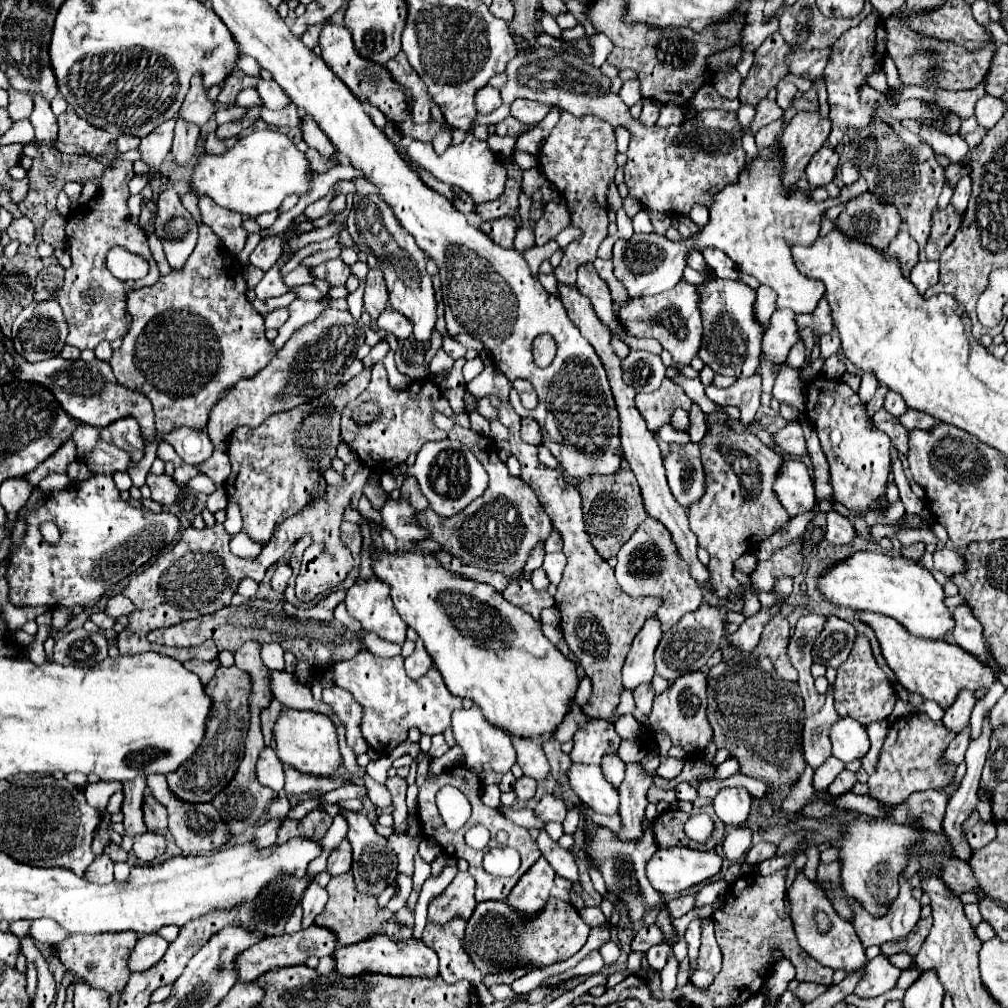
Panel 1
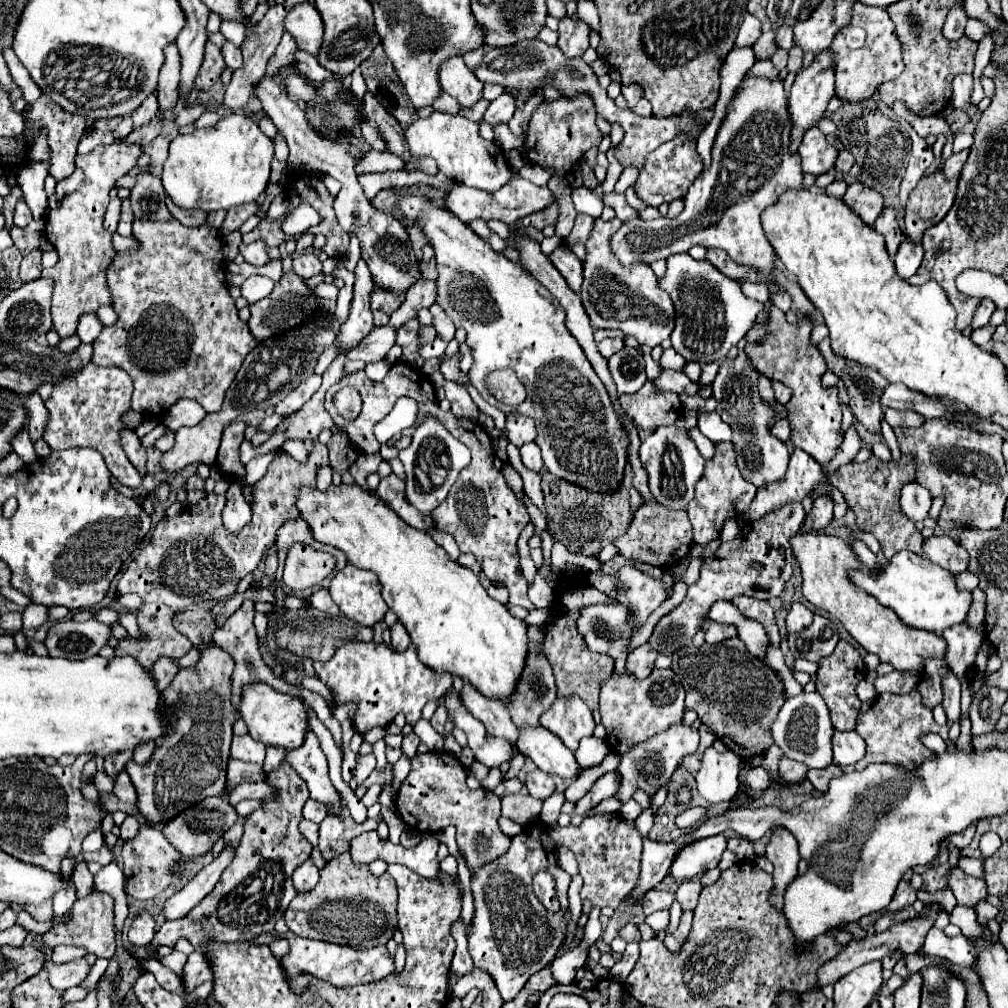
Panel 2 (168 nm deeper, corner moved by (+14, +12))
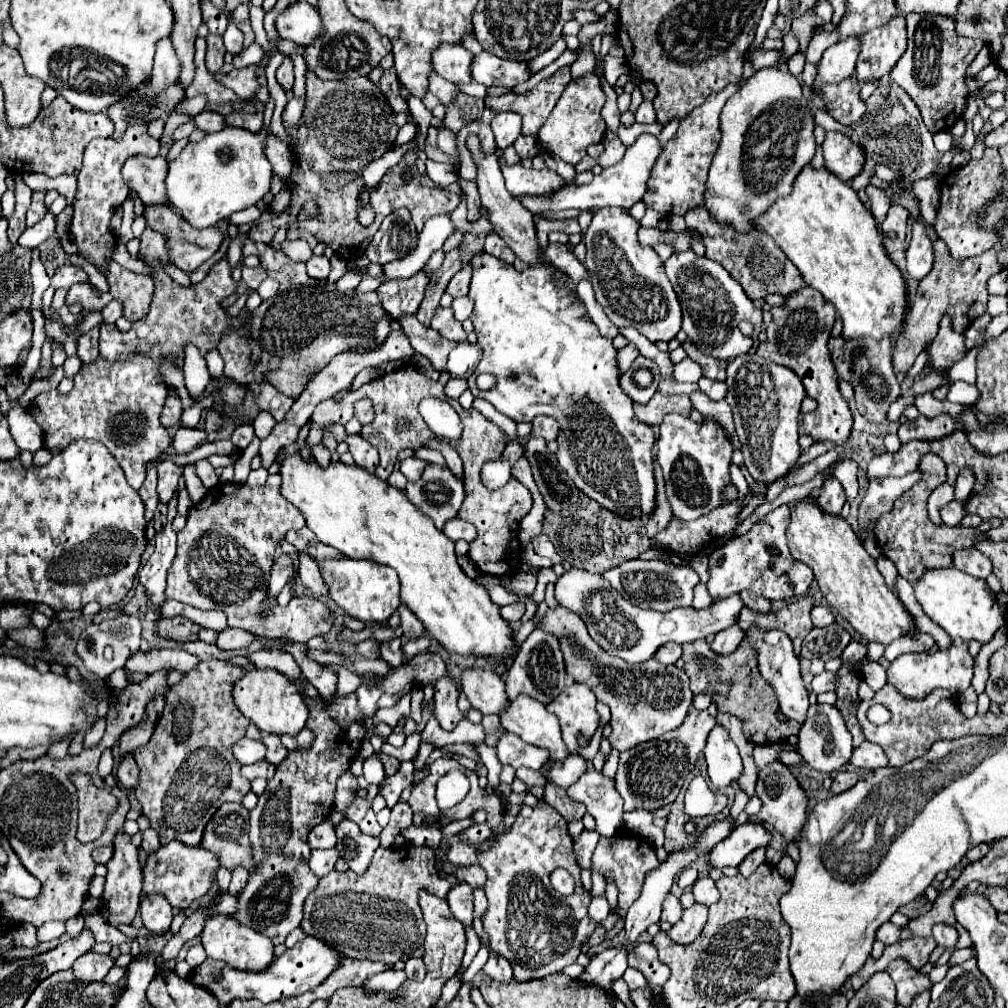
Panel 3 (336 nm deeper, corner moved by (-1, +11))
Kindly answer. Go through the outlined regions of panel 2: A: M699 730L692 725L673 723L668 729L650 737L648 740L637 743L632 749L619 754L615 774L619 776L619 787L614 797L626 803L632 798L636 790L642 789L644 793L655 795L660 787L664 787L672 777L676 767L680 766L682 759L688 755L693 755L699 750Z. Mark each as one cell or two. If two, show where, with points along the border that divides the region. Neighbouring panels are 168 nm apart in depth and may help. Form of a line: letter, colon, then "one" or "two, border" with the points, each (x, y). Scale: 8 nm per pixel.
A: one

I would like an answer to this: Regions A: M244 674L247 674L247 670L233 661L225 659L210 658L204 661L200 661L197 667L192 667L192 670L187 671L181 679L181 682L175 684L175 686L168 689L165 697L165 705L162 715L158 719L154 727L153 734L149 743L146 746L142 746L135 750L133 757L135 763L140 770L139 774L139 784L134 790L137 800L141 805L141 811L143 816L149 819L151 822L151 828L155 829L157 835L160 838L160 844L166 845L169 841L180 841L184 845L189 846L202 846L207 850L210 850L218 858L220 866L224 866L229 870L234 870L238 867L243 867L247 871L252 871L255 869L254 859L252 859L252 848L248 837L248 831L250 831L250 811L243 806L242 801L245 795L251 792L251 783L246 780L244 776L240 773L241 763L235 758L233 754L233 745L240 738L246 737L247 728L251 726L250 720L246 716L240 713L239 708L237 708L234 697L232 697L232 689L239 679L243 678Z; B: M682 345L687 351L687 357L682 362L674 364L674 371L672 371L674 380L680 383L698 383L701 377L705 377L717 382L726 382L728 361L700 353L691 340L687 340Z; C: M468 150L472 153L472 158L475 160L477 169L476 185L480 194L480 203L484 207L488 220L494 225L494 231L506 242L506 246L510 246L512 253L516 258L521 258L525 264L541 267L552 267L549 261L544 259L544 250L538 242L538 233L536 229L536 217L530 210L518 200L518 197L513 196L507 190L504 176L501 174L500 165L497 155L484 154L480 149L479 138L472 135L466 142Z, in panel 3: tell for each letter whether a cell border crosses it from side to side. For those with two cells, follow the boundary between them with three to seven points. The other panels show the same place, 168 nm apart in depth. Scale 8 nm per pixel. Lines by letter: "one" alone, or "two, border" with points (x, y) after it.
A: two, border (241, 803), (239, 801), (223, 803), (204, 826), (200, 844)
B: two, border (687, 357), (690, 357), (699, 365), (703, 376)
C: one

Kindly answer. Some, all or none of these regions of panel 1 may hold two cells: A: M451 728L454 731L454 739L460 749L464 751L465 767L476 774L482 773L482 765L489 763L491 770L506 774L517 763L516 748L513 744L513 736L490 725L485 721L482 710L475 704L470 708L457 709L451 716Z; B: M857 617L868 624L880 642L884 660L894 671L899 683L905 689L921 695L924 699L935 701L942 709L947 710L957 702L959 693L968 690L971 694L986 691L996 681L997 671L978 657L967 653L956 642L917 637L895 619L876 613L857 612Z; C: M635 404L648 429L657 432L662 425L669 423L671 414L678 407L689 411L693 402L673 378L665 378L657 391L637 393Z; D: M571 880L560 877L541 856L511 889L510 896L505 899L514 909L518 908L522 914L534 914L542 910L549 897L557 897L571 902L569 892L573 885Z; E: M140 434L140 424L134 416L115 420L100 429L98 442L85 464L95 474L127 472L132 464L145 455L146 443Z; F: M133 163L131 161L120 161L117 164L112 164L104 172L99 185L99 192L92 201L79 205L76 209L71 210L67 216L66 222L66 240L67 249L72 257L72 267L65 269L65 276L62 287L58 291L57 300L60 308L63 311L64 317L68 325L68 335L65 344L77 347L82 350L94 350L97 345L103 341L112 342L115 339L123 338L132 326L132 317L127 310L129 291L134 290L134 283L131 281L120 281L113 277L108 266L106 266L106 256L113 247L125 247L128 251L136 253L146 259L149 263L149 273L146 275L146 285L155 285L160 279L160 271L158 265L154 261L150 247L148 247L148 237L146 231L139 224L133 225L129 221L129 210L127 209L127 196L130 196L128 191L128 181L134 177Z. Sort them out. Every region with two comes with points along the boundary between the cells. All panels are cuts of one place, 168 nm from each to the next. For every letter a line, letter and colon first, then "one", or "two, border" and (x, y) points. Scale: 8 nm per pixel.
A: one
B: one
C: one
D: one
E: two, border (99, 438), (121, 448), (134, 462)
F: one

